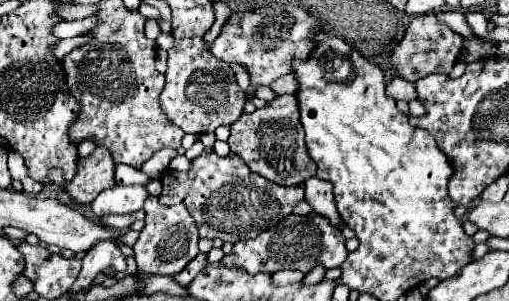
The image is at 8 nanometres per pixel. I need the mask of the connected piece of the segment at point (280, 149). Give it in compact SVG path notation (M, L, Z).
M278 96L274 100L268 102L268 106L254 110L252 114L242 114L232 126L230 126L230 150L234 154L238 154L252 172L264 176L266 180L274 182L274 184L282 184L282 186L302 186L306 178L316 174L316 164L314 160L308 156L306 152L306 144L304 144L304 130L302 124L298 120L298 102L294 96Z

